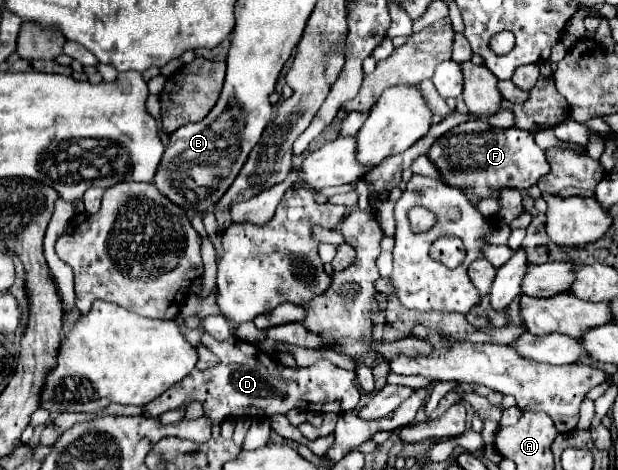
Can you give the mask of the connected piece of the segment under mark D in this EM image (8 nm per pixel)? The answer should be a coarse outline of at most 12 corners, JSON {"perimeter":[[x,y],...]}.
{"perimeter":[[178,327],[218,357],[142,407],[144,417],[198,401],[212,425],[294,407],[348,413],[354,371],[330,361],[286,367],[236,337]]}

